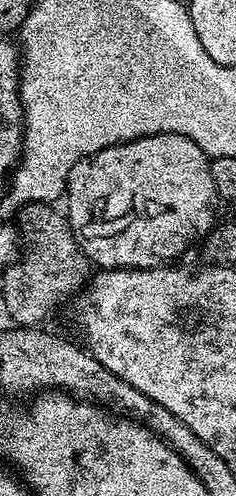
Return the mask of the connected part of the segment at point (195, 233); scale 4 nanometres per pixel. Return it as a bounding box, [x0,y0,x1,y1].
[65,133,217,270]

